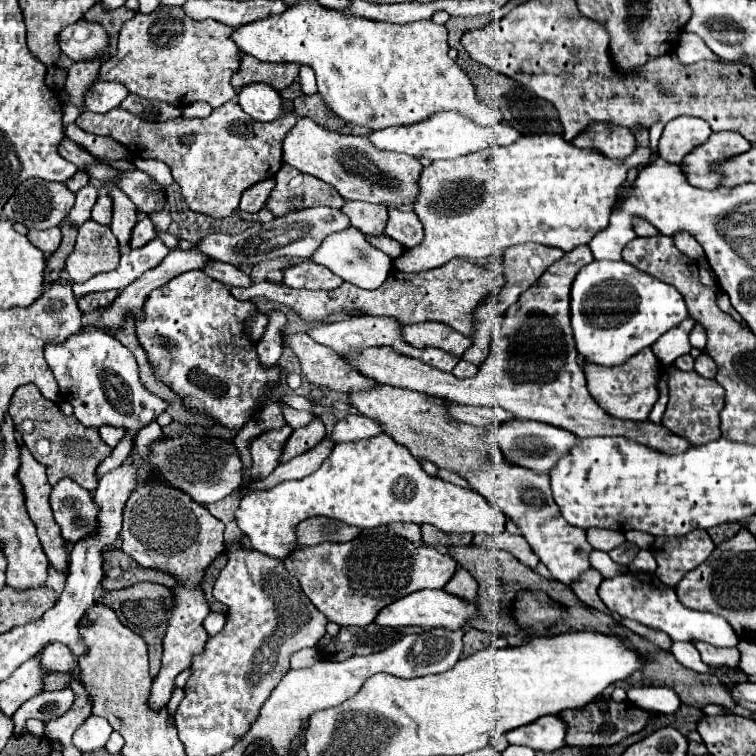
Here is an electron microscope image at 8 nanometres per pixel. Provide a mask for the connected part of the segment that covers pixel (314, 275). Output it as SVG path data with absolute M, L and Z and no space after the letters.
M303 260L295 266L289 266L283 272L283 282L291 288L309 288L309 290L333 290L343 284L343 280L335 276L329 268L313 260Z

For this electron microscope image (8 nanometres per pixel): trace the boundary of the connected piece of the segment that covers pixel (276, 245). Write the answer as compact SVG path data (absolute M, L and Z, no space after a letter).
M315 206L315 208L303 208L303 210L295 210L289 212L287 216L279 216L271 222L265 224L255 224L251 228L247 228L241 234L207 234L203 240L199 240L193 248L205 256L209 256L211 260L221 260L233 266L257 266L269 258L277 258L283 256L279 250L291 250L291 256L297 258L309 258L315 248L319 248L319 244L323 242L325 236L329 236L331 232L339 232L341 228L347 228L349 220L347 216L341 214L341 210L329 208L329 206Z

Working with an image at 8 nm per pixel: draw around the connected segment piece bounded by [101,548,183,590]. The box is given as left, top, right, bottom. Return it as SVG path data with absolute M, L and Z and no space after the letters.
M109 548L107 552L103 552L103 568L105 568L105 578L103 578L103 588L105 590L119 590L119 588L127 588L133 586L141 580L147 582L157 582L163 584L167 588L177 588L183 586L181 580L177 580L173 574L155 570L155 568L143 568L139 566L131 556L127 556L123 550L119 548Z

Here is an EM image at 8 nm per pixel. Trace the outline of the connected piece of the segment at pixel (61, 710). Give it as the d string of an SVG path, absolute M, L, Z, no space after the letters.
M63 688L59 692L41 692L41 694L33 696L25 704L21 704L21 708L13 714L13 722L15 722L13 734L15 736L27 734L25 724L29 718L39 718L43 722L49 722L49 720L63 716L67 710L71 710L75 698L77 696L71 688Z

